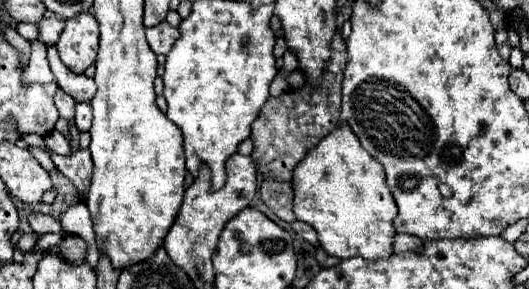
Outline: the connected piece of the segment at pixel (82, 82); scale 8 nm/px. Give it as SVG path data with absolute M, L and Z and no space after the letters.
M48 46L48 62L50 62L52 74L56 76L58 86L60 86L68 96L72 96L76 102L90 102L90 100L94 98L94 92L96 92L94 80L88 78L88 76L84 76L84 74L74 74L74 72L70 72L70 70L62 64L56 46Z

